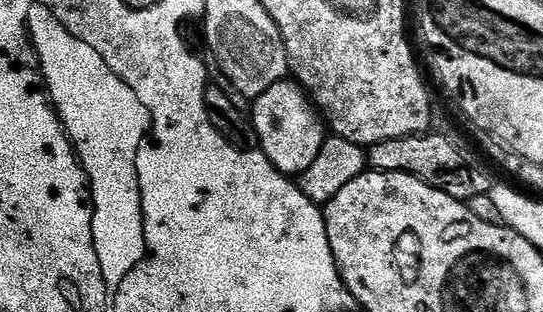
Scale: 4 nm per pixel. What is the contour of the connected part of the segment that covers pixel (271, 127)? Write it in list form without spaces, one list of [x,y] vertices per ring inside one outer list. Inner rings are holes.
[[[285,80],[266,88],[262,96],[251,103],[250,117],[258,132],[259,153],[266,155],[270,164],[289,176],[299,176],[318,160],[326,137],[326,126],[315,105],[299,82]]]

